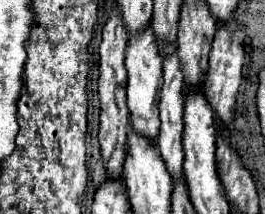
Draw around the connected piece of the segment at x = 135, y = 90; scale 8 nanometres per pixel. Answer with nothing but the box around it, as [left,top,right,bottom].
[125,31,163,143]

